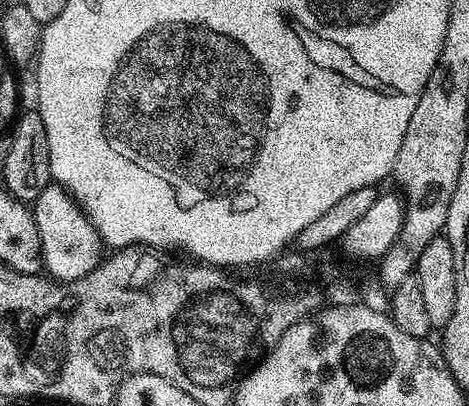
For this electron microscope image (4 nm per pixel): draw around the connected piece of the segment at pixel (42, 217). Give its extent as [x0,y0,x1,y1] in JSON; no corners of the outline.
[32,184,102,284]

